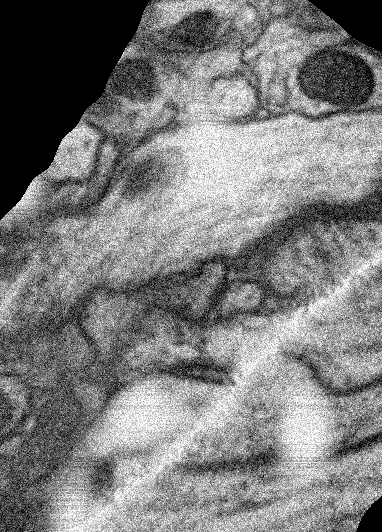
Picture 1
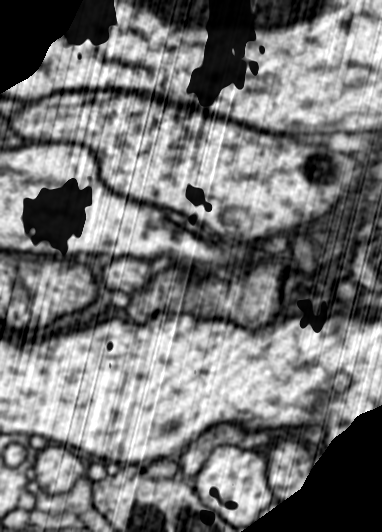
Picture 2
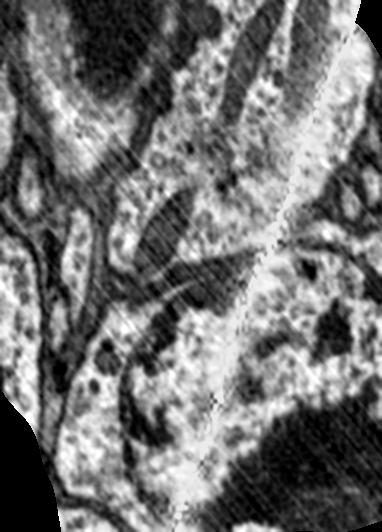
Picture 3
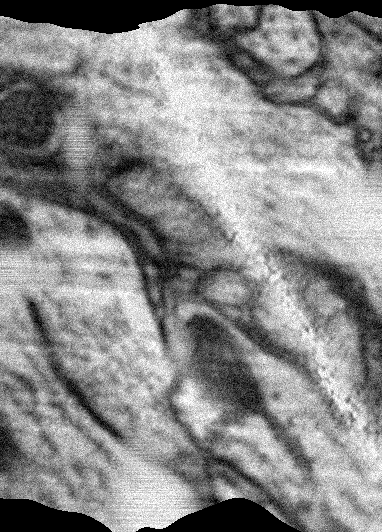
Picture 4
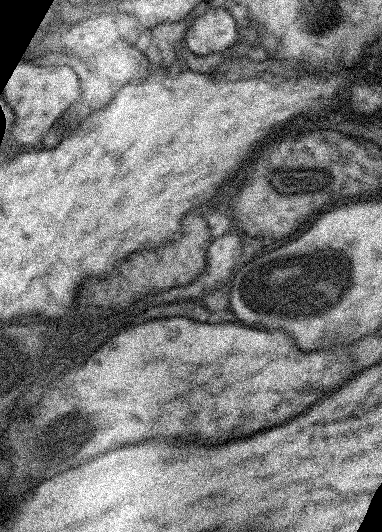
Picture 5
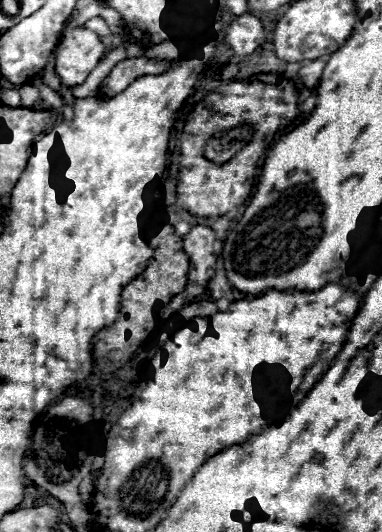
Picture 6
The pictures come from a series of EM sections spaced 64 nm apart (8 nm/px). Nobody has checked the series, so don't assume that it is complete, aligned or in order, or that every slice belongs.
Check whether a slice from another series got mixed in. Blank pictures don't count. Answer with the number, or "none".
3

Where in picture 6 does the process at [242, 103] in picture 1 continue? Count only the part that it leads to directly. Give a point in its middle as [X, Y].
[81, 50]

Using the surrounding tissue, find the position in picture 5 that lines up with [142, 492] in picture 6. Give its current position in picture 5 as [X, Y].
[51, 442]

